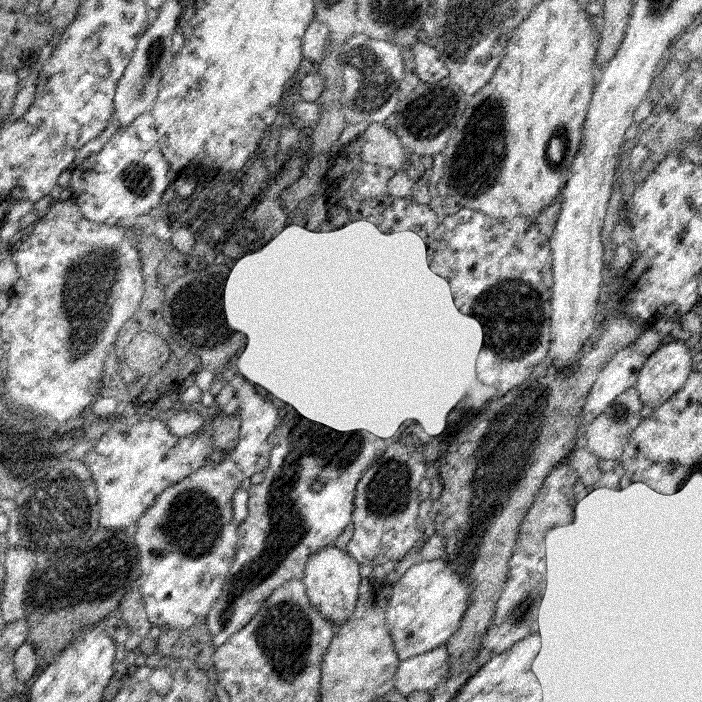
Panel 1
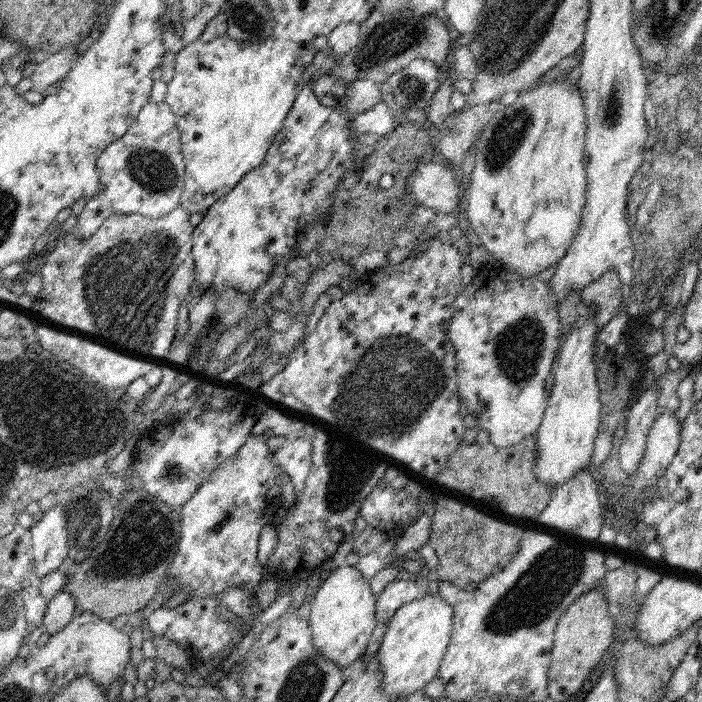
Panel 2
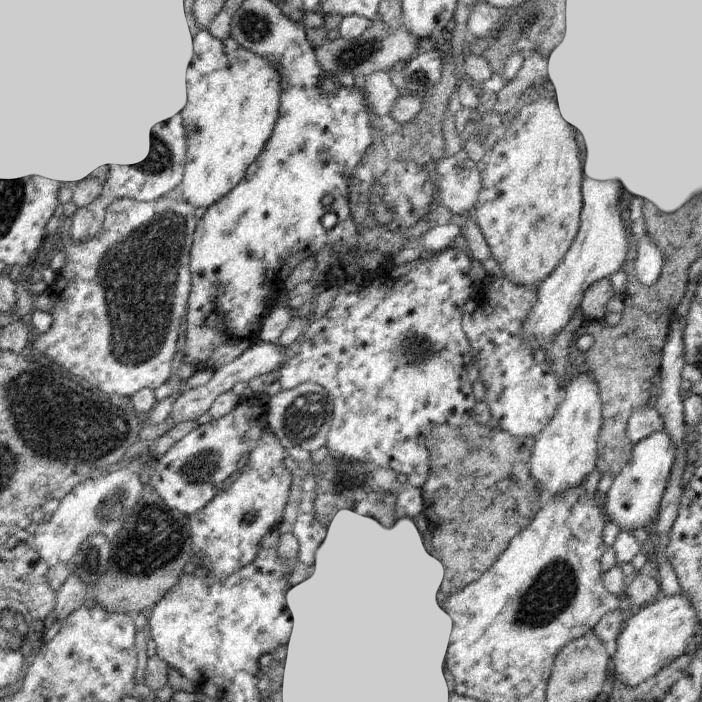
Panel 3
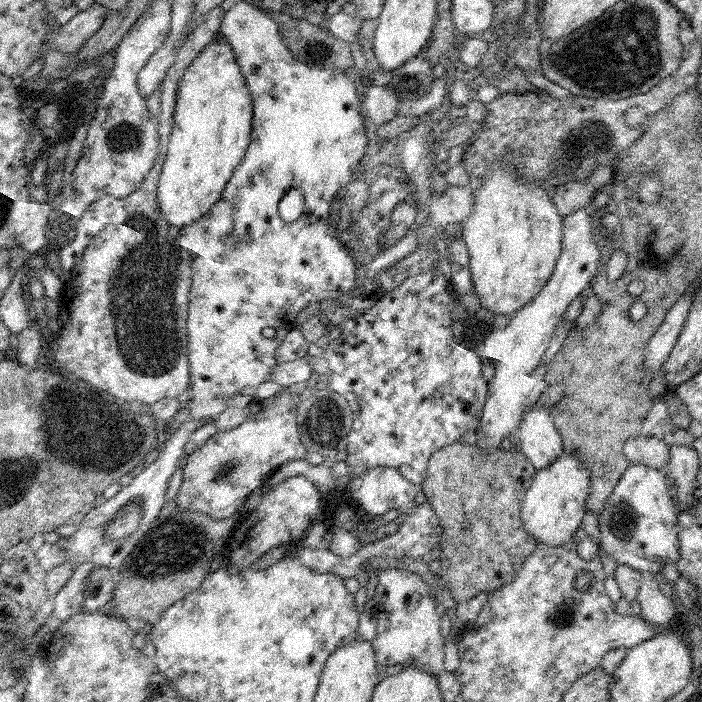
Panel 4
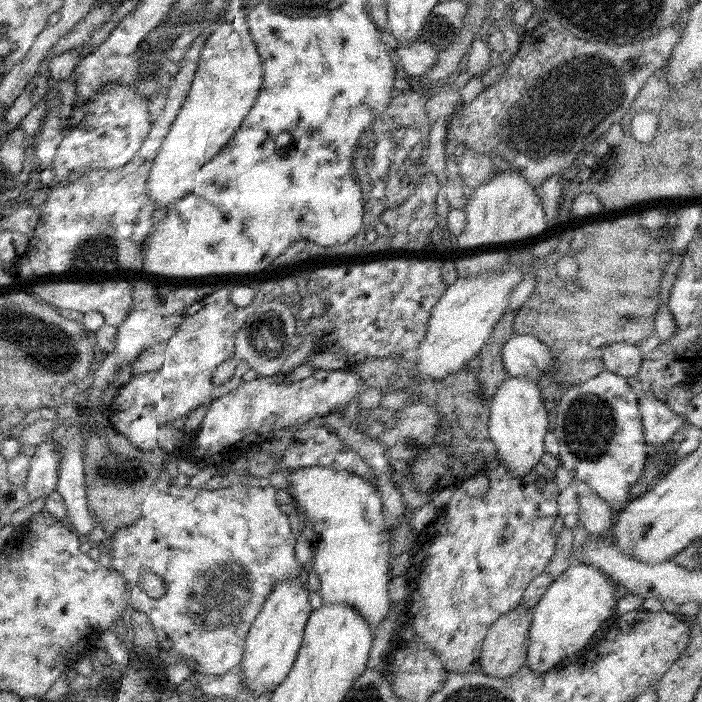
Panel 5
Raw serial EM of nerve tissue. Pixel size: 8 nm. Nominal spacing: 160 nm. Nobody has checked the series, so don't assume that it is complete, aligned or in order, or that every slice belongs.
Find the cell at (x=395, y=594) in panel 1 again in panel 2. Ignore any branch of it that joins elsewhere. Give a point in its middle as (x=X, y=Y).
(x=416, y=640)

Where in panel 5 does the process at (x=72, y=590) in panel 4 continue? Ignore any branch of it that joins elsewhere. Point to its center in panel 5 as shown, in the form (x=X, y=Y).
(x=43, y=477)

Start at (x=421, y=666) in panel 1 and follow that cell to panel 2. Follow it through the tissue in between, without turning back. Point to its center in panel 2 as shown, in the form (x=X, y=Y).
(x=501, y=644)

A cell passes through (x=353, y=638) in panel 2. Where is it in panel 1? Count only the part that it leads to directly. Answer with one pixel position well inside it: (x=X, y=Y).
(x=332, y=580)

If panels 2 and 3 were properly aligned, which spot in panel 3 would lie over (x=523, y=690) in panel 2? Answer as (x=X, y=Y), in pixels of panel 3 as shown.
(x=519, y=701)

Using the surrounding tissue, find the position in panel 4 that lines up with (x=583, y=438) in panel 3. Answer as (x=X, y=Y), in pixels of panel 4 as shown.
(x=577, y=464)

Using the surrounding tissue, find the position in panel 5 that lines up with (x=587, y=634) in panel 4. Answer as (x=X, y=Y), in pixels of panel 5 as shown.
(x=527, y=547)

